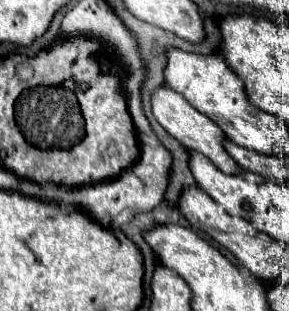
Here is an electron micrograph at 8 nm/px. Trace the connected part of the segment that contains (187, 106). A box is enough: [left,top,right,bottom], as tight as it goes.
[151,85,241,173]

